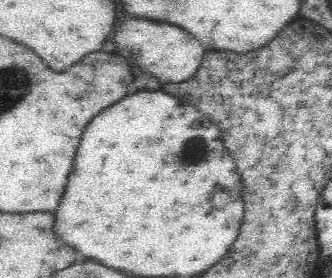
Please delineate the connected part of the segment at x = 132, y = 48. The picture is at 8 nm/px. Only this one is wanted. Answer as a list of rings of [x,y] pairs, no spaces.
[[[126,19],[116,31],[114,43],[122,57],[130,59],[138,69],[152,73],[160,83],[180,83],[190,79],[204,59],[204,49],[192,35],[178,27],[158,25],[144,19]]]

